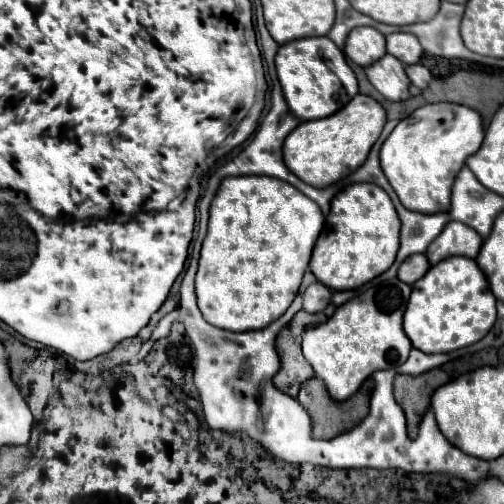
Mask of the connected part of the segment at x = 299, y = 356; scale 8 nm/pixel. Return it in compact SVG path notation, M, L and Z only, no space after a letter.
M299 311L295 315L295 319L283 327L277 335L277 341L275 341L275 347L277 347L277 353L281 357L281 369L277 371L277 375L273 377L273 383L277 389L285 391L287 395L291 397L297 397L297 391L299 391L299 385L313 377L313 369L311 365L305 361L303 353L301 353L301 333L307 329L307 327L313 327L313 325L319 325L323 323L327 317L325 313L307 313L307 311Z

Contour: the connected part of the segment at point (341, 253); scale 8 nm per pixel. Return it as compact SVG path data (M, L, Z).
M353 183L331 203L331 213L315 243L309 269L333 291L355 289L387 271L399 247L399 219L389 195L375 183Z

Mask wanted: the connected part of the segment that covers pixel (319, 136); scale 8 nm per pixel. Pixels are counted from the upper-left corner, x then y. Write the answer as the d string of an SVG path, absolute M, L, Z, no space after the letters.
M355 95L345 107L341 107L333 115L299 123L283 143L285 165L301 181L313 187L327 187L363 165L369 149L381 135L385 121L385 109L375 99L367 95Z

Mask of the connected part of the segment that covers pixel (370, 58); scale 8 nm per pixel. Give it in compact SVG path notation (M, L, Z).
M355 27L349 33L343 51L351 61L367 67L385 55L385 35L373 27Z

